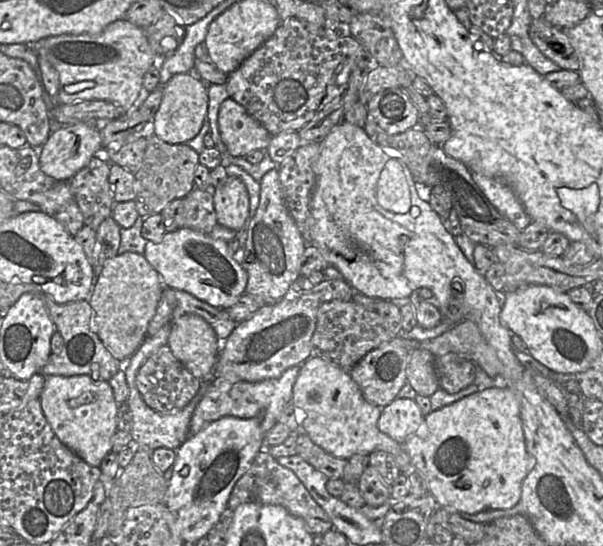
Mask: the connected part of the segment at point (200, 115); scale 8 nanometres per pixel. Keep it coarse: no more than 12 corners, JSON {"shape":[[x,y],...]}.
{"shape":[[195,71],[174,75],[152,131],[170,144],[200,132],[208,88]]}

